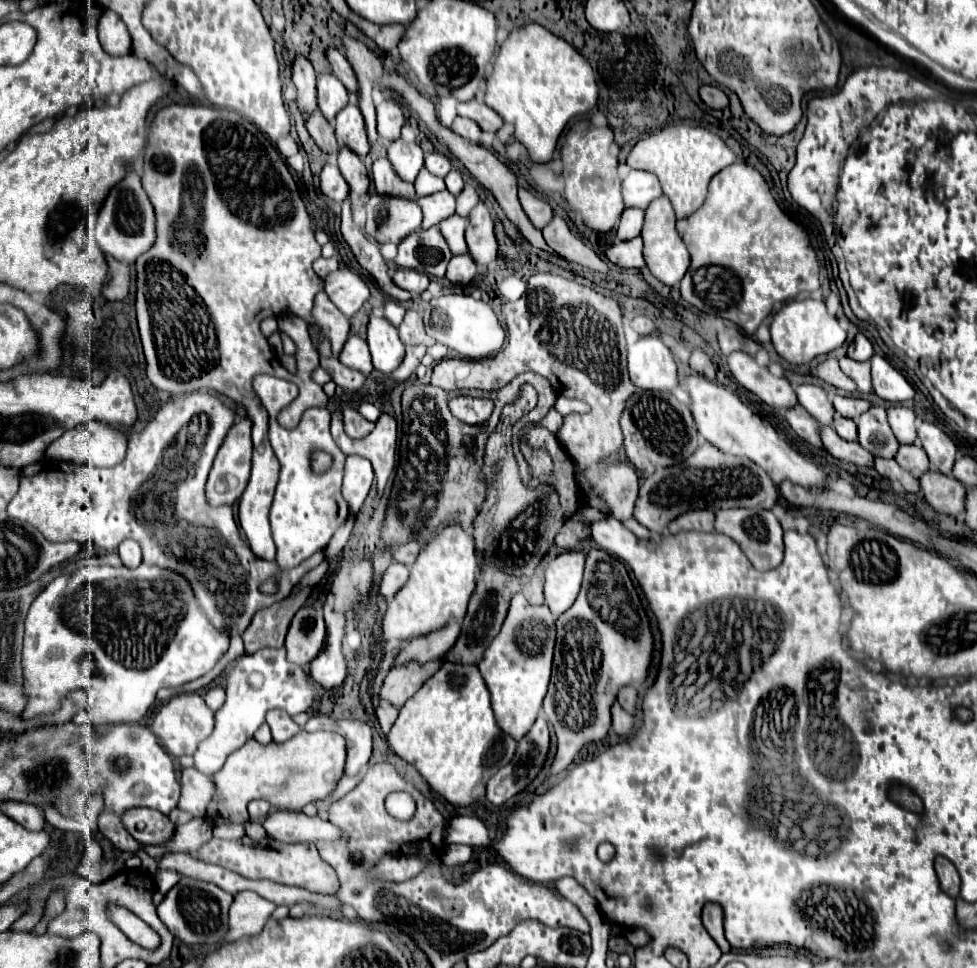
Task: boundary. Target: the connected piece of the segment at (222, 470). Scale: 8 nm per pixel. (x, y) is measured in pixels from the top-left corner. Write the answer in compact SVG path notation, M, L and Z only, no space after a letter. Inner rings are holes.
M244 418L234 424L234 428L228 432L222 448L216 454L214 466L210 470L208 482L206 482L206 500L214 506L232 506L244 492L248 478L250 478L250 458L252 458L252 438L250 438L250 420Z

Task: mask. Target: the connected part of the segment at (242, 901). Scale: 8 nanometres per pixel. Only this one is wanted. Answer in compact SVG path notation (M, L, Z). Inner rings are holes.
M238 892L230 908L230 932L226 934L226 940L222 944L234 942L242 936L258 934L274 908L276 904L258 896L256 892Z

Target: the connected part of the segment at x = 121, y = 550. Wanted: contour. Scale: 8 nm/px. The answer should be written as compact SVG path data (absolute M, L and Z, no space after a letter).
M124 540L118 546L118 554L120 560L126 568L138 568L138 564L142 562L142 552L140 552L140 544L136 544L134 540Z

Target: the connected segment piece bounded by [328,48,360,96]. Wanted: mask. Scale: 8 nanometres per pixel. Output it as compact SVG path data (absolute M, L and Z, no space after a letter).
M332 48L332 50L328 50L328 60L330 60L330 64L332 64L334 76L336 76L338 80L342 80L342 84L346 86L346 90L348 90L350 94L358 96L358 92L360 92L358 80L356 80L356 76L354 76L354 70L352 70L350 62L346 60L346 56Z

